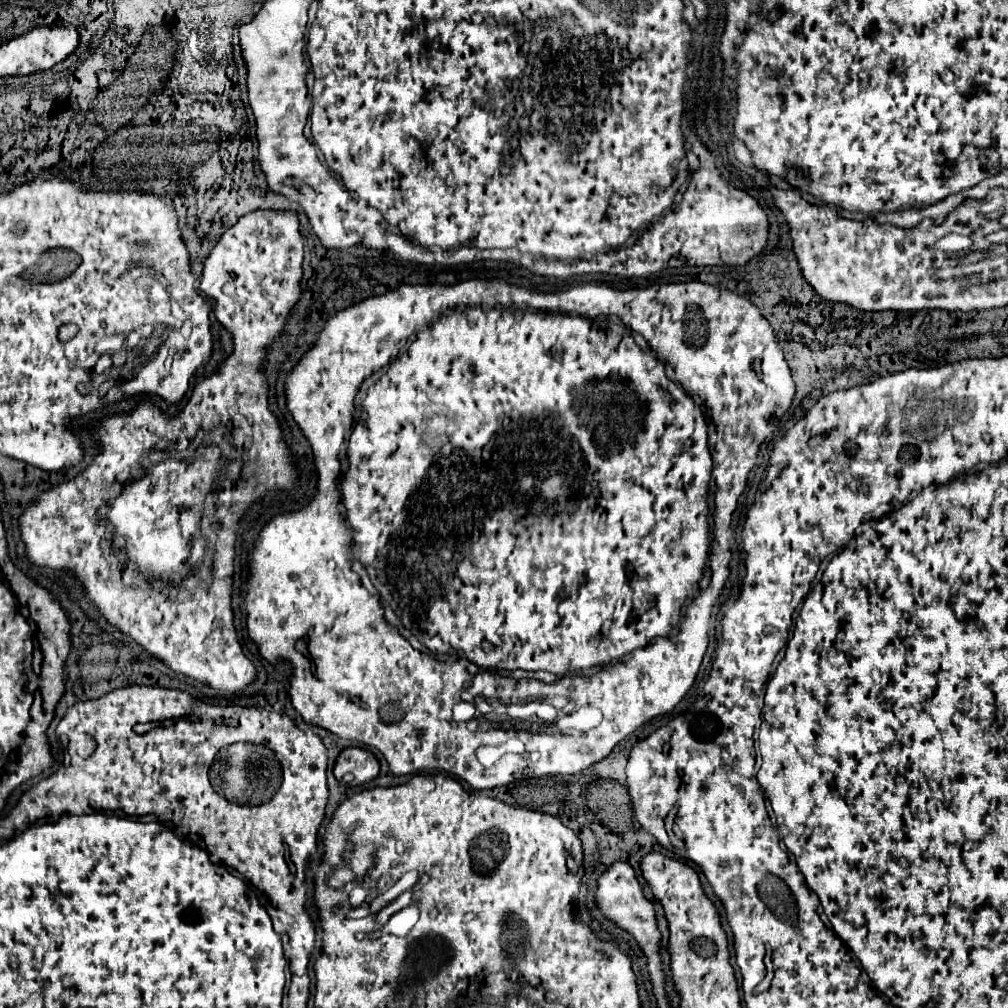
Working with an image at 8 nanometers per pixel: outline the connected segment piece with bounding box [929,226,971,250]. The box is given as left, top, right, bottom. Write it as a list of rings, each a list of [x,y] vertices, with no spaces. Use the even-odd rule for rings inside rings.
[[[961,226],[961,230],[957,230],[957,232],[949,230],[943,238],[935,240],[929,248],[933,248],[933,250],[963,250],[969,244],[971,244],[971,240],[967,236],[963,236],[963,226]]]

